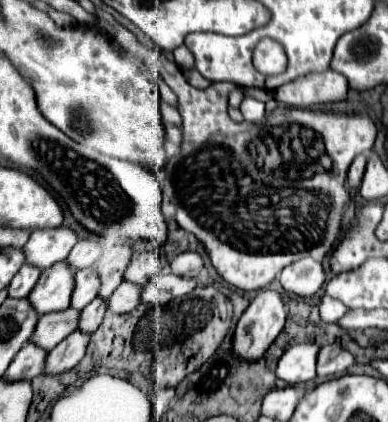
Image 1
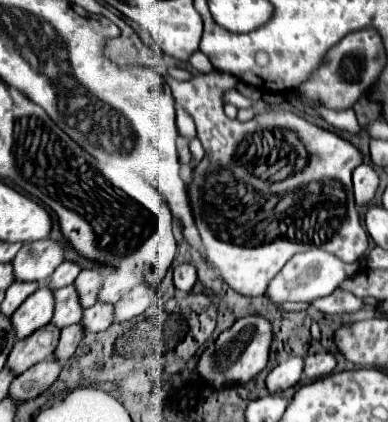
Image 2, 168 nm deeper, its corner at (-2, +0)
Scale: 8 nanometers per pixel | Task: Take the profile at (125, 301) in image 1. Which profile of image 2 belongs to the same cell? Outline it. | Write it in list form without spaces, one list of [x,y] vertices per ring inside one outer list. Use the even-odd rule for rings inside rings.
[[[96,303],[84,311],[82,325],[86,331],[106,331],[114,323],[114,303]]]

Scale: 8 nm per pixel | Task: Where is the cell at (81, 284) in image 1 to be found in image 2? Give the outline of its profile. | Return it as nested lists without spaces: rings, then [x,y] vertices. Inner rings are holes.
[[[74,285],[62,287],[54,295],[56,295],[56,311],[54,311],[52,323],[60,329],[64,329],[72,323],[78,323],[82,319],[84,309],[80,305],[80,297],[78,297],[76,287]]]

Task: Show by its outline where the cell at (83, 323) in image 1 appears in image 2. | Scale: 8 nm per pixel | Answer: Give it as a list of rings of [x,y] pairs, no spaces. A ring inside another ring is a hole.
[[[76,323],[76,325],[68,325],[62,329],[62,337],[60,337],[60,343],[58,343],[58,349],[54,353],[56,359],[62,359],[66,361],[74,351],[76,347],[80,345],[80,341],[84,339],[84,325],[82,323]]]

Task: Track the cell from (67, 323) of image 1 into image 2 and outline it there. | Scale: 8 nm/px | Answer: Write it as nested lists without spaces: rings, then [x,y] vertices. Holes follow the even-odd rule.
[[[48,323],[46,327],[36,329],[32,335],[28,335],[26,339],[20,339],[14,343],[12,355],[8,357],[8,367],[20,375],[22,371],[30,369],[32,365],[36,365],[38,361],[50,359],[56,351],[60,339],[60,329],[54,323]]]

